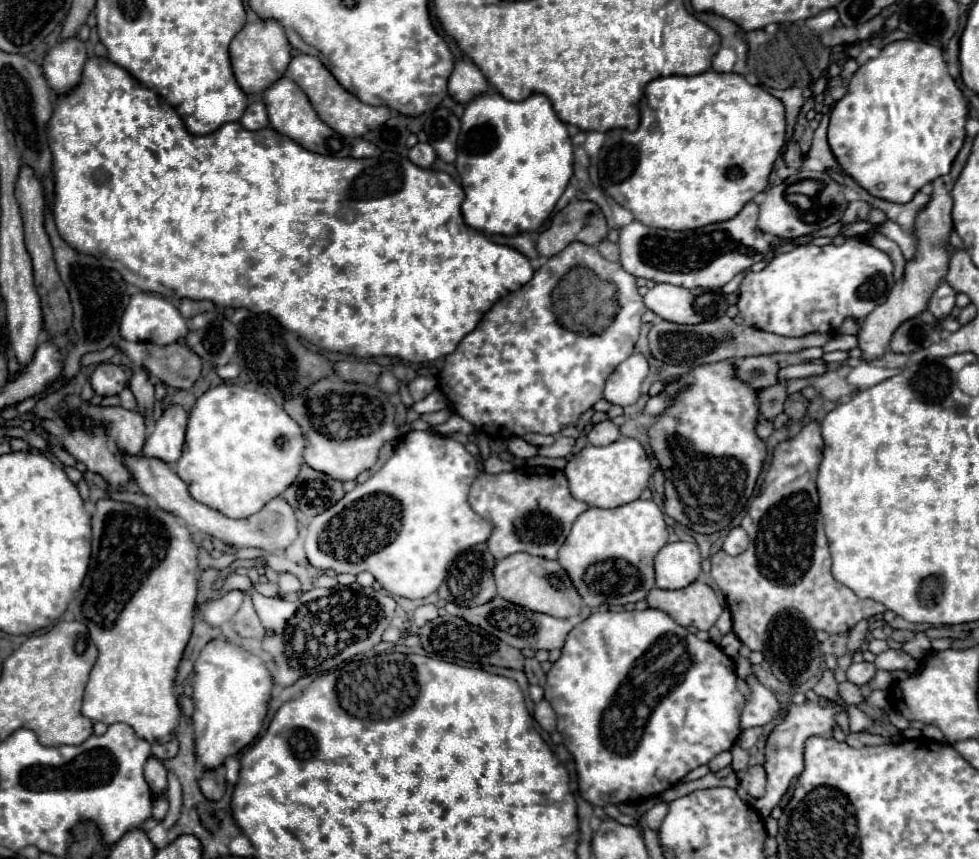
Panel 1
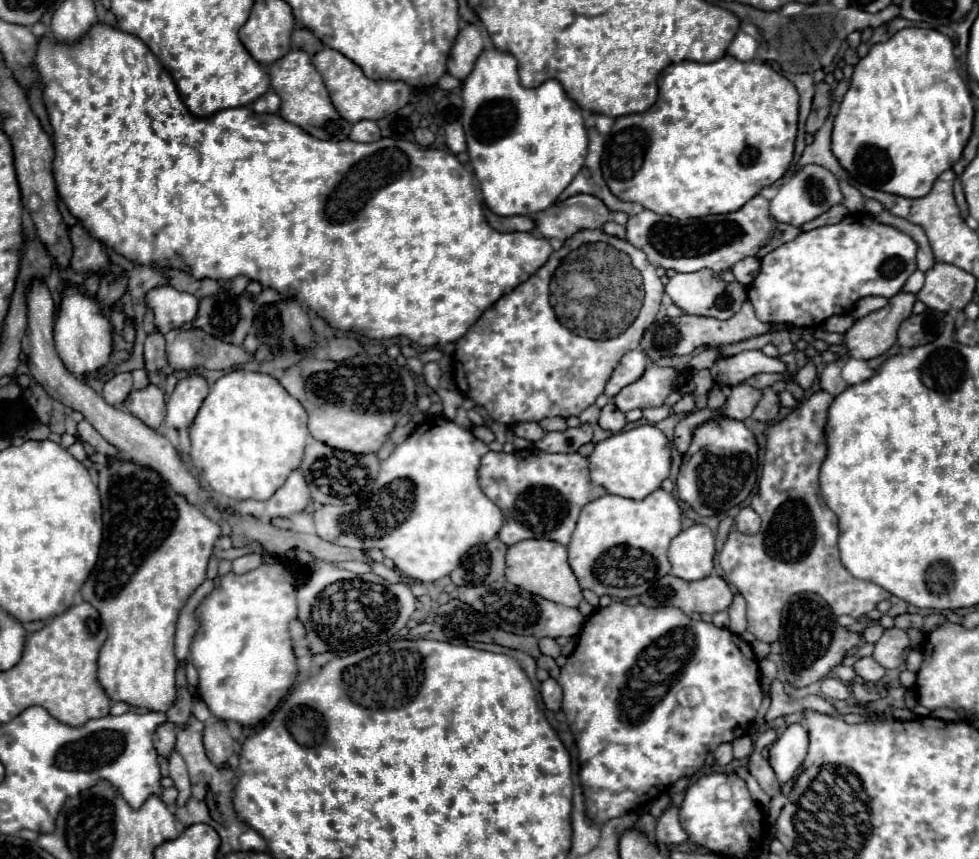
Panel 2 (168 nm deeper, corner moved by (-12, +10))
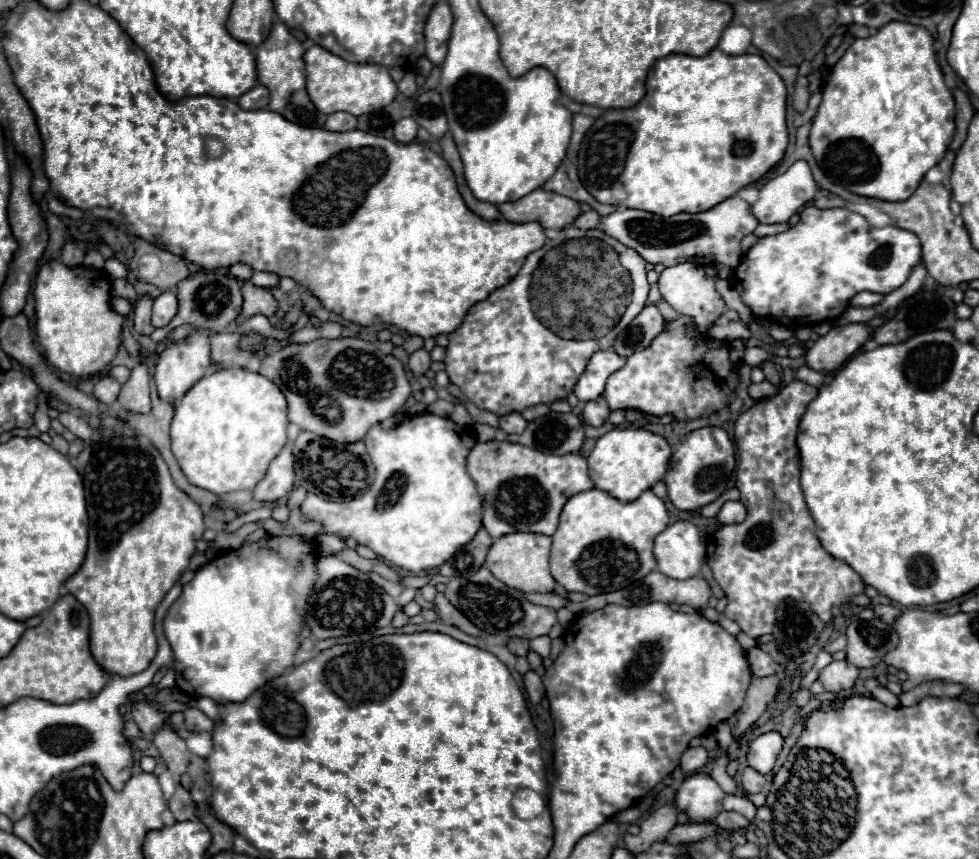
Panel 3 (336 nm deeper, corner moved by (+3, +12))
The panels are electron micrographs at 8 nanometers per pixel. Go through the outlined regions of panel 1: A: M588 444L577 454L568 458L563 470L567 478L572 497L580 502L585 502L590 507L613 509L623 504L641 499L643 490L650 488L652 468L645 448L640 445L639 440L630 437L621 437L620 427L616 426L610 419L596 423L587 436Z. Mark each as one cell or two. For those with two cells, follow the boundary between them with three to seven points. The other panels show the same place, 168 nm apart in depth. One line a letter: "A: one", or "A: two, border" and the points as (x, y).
A: two, border (621, 437), (605, 445), (589, 443)

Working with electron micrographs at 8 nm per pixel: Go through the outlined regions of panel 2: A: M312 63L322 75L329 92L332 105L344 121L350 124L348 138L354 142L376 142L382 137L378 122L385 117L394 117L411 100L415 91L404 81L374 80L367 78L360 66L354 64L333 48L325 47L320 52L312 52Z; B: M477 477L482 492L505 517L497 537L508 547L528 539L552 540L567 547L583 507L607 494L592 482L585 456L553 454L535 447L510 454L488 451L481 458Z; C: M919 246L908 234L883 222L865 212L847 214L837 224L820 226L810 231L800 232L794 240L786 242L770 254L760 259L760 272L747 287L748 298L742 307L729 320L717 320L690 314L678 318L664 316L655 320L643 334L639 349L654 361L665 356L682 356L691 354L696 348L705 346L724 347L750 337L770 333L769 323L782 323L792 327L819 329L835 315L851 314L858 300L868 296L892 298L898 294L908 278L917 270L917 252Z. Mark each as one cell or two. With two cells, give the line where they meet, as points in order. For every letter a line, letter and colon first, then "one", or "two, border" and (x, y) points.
A: two, border (377, 122), (373, 119), (359, 119), (350, 124)
B: one
C: two, border (747, 301), (751, 304), (754, 313), (762, 321), (768, 323)

